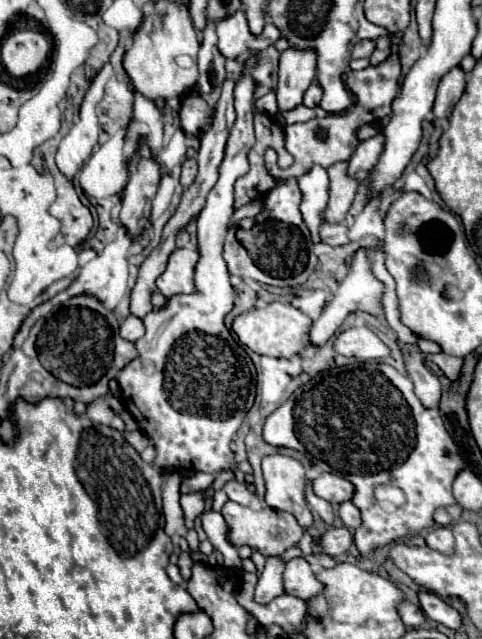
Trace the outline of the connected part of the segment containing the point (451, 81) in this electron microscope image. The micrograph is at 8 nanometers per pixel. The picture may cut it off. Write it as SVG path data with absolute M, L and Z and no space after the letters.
M455 66L439 82L437 98L435 98L435 106L433 106L433 116L435 118L449 118L453 106L457 104L459 96L463 94L463 88L465 88L465 72L461 70L461 66Z

